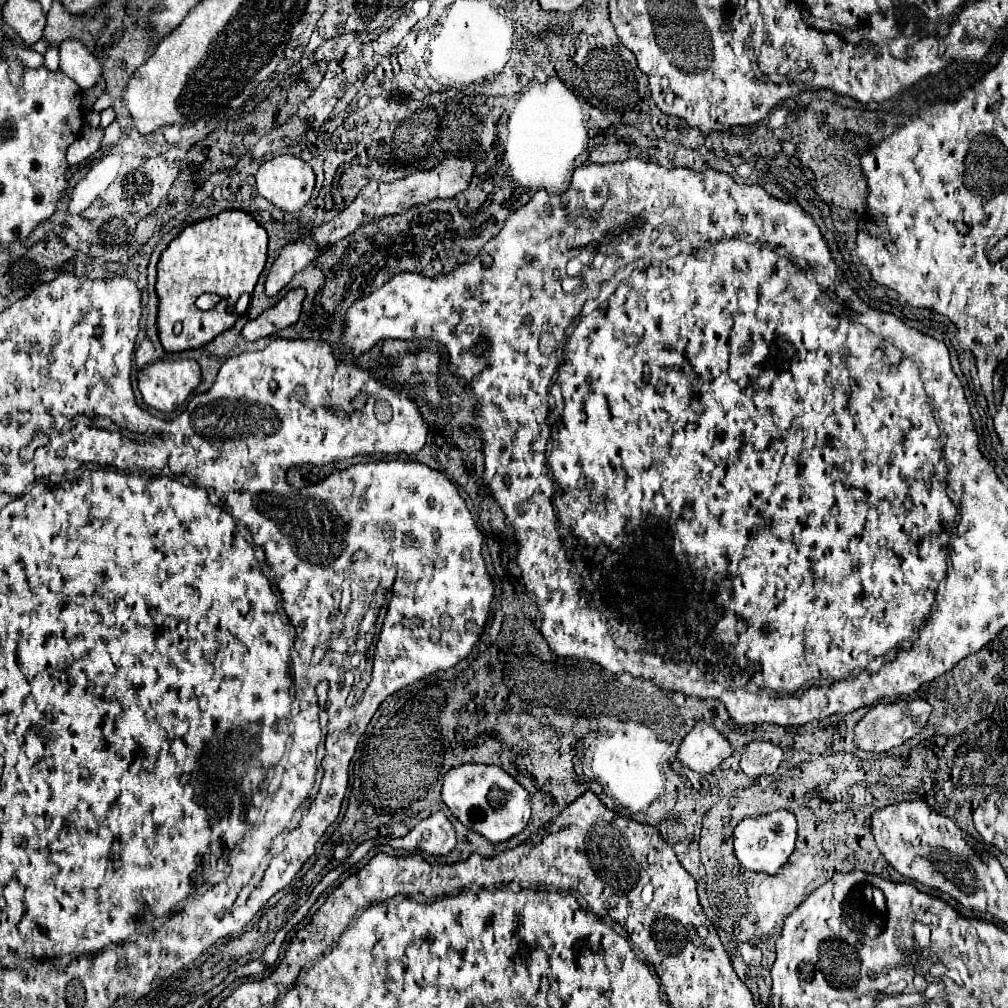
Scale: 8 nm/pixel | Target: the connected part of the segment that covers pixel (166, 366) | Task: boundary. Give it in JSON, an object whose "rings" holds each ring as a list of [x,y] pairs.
{"rings":[[[194,359],[156,361],[138,373],[144,403],[158,411],[182,405],[200,383],[200,367]]]}

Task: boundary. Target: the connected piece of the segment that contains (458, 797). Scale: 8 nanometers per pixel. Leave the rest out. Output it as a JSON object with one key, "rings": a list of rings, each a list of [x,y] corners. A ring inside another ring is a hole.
{"rings":[[[458,765],[444,775],[442,801],[452,811],[452,815],[468,829],[484,835],[492,843],[502,843],[520,833],[530,819],[530,795],[514,781],[506,771],[496,765]],[[492,791],[492,805],[490,795]]]}

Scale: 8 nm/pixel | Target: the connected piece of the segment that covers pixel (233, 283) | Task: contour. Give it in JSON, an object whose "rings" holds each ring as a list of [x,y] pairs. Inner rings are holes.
{"rings":[[[238,209],[196,221],[172,239],[160,255],[156,281],[158,335],[166,351],[198,349],[236,323],[236,299],[242,293],[254,291],[258,275],[266,263],[266,245],[268,235],[264,227],[260,227],[252,215]],[[202,293],[218,295],[220,301],[212,309],[200,311],[194,301]],[[176,323],[184,325],[184,331],[178,331],[178,335],[174,333]]]}

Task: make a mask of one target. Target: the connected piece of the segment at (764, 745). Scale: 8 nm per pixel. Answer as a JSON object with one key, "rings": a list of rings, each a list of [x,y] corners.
{"rings":[[[754,741],[740,753],[740,769],[748,777],[774,775],[782,761],[782,749],[768,741]]]}

